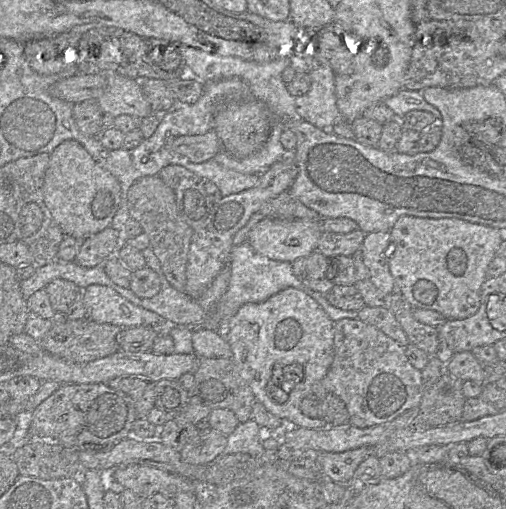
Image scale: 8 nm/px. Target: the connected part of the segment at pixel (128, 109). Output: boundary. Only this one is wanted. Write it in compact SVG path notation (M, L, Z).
M100 71L106 78L104 93L97 99L103 113L113 117L131 115L143 119L152 109L141 89L141 81L112 71Z

